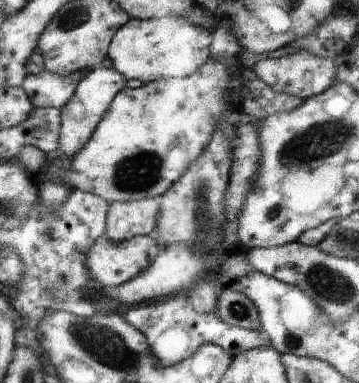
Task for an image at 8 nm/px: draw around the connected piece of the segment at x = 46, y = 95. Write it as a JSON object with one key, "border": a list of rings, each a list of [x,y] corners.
{"border":[[[44,70],[39,75],[30,75],[24,88],[35,101],[37,107],[56,107],[63,109],[75,96],[76,87],[83,79],[80,71],[75,75],[64,76]]]}

